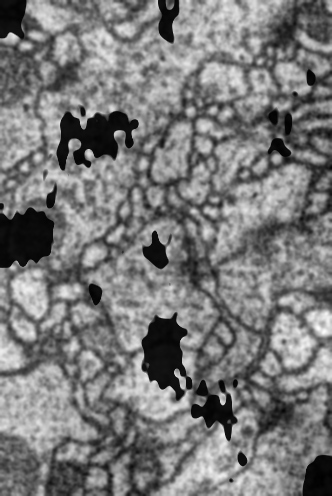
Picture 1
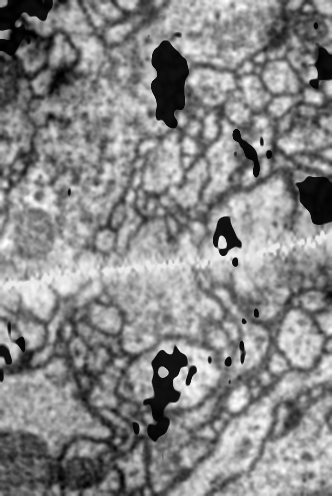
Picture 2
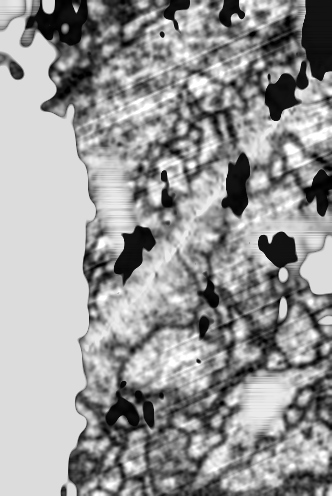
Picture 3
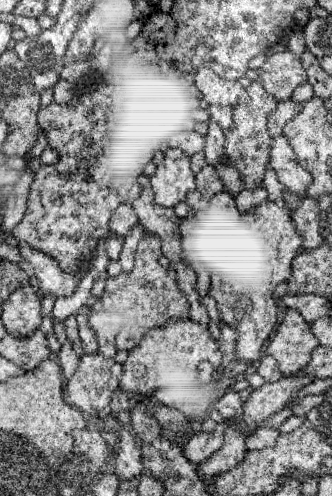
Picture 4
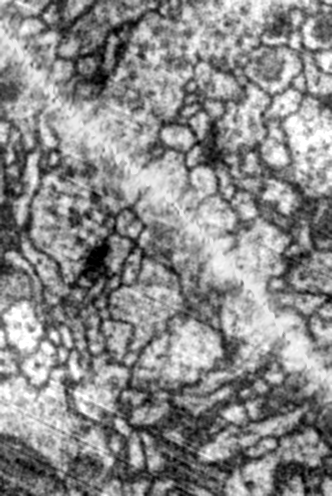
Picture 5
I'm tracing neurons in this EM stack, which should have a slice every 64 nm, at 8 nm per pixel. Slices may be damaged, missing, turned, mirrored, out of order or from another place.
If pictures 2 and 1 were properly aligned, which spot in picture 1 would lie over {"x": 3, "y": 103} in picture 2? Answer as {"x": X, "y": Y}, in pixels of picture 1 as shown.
{"x": 12, "y": 101}

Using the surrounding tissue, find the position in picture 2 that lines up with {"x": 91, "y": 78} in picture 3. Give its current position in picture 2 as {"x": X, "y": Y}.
{"x": 89, "y": 74}

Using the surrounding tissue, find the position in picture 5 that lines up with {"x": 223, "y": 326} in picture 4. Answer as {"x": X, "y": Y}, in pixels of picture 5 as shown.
{"x": 228, "y": 331}

